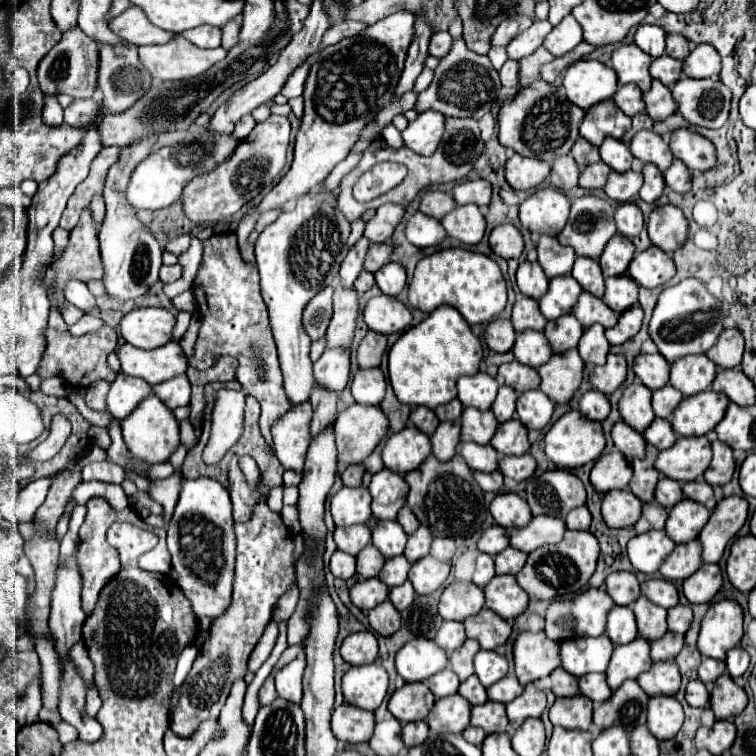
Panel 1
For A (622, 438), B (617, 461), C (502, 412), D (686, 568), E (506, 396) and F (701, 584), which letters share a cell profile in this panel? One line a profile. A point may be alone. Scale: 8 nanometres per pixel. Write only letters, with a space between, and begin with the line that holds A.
A
B
C E
D
F

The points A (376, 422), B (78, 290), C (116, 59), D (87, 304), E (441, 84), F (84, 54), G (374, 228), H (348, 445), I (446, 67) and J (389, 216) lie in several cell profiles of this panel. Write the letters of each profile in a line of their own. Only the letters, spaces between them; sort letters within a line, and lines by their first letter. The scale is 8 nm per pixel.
A H
B D
C
E I
F
G J

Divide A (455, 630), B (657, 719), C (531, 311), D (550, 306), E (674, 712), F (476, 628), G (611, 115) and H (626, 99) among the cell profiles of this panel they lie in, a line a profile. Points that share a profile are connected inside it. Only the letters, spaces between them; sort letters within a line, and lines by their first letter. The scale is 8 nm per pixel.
A
B E
C
D
F
G
H

